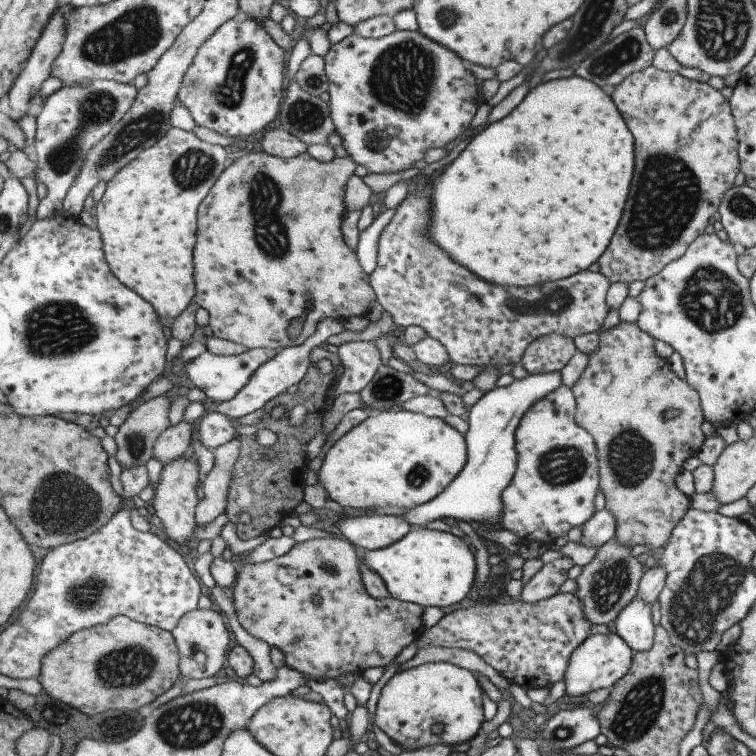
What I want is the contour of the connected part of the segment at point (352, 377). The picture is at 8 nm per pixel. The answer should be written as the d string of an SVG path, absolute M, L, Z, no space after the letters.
M374 341L347 342L338 346L344 372L335 385L335 395L361 393L377 375L383 365Z

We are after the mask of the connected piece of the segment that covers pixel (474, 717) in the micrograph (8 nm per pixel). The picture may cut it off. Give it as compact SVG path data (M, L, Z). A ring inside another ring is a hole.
M441 661L399 672L383 686L373 722L407 751L470 742L485 724L483 690L473 673Z

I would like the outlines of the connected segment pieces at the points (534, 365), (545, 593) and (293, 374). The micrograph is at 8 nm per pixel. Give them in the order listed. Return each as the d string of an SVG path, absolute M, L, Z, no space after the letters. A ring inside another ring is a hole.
M552 333L536 339L527 348L522 363L531 375L560 373L576 352L573 338L569 335Z
M566 557L540 565L538 572L525 578L521 595L515 601L539 603L556 596L567 580L567 572L570 572L573 566L573 560Z
M324 318L317 324L317 330L315 334L310 336L309 339L303 345L297 345L295 347L286 347L280 350L280 354L277 354L272 360L269 360L266 364L263 364L255 374L249 383L235 396L235 399L219 403L216 408L216 412L225 414L233 418L233 420L239 419L246 414L251 414L255 410L263 408L265 404L269 404L269 401L273 400L276 396L280 396L281 393L285 393L285 390L293 384L299 386L299 384L305 379L309 368L311 368L311 356L313 350L323 344L329 336L341 334L343 330L346 330L344 326L345 322L339 319Z

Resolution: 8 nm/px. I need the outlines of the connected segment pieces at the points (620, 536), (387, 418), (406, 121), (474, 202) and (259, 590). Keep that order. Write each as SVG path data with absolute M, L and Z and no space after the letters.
M620 321L615 327L600 329L599 344L592 354L588 355L587 367L579 376L578 382L572 386L575 398L579 398L579 427L587 426L589 434L595 434L595 441L599 442L599 458L603 458L603 494L605 495L605 509L616 519L616 532L613 537L623 545L633 547L637 544L647 544L647 550L662 548L670 538L670 533L677 522L689 509L689 500L675 486L675 475L682 471L683 461L689 457L696 456L700 450L705 436L701 432L701 423L704 422L697 392L690 388L685 380L681 380L671 371L668 361L662 360L654 352L654 338L638 328L638 324Z
M406 410L377 412L328 450L319 470L319 481L327 496L343 507L358 508L361 512L387 506L415 509L438 498L459 477L467 462L466 436L443 419Z
M396 31L379 39L364 38L362 35L355 33L345 38L342 42L333 44L324 60L326 61L326 74L330 81L328 91L330 94L329 104L332 118L337 128L336 132L341 136L343 140L342 146L347 154L353 157L357 164L365 166L368 173L390 173L413 167L412 164L415 164L417 160L424 159L425 153L430 149L445 147L449 142L453 142L455 138L459 138L461 134L465 134L471 128L471 124L478 114L479 105L474 100L478 97L479 81L475 78L475 74L465 68L465 62L463 62L465 60L461 56L431 38L424 36L420 31Z
M573 75L571 78L552 80L530 90L511 113L490 124L486 130L475 135L461 154L440 174L440 180L431 186L430 223L428 238L450 258L467 268L486 282L507 287L543 286L554 281L563 281L586 270L607 249L617 229L634 168L632 135L626 128L611 98L601 92L601 87L589 80Z
M333 531L333 536L331 538L323 538L323 539L313 539L309 540L303 543L296 543L293 548L291 548L290 552L287 552L284 556L281 556L280 558L265 562L263 563L256 563L256 564L250 564L247 563L239 572L238 574L238 580L235 584L235 587L233 588L233 599L234 604L236 607L236 612L238 614L239 621L241 622L241 625L252 635L256 638L262 639L264 642L267 642L271 647L279 648L285 655L286 655L286 665L290 667L291 669L297 670L300 674L303 674L305 676L305 679L339 679L341 676L346 675L355 675L357 674L363 674L368 669L374 668L374 667L386 667L388 664L391 664L391 662L394 662L395 658L399 656L399 652L403 650L403 648L407 648L411 642L416 642L418 640L418 637L423 632L423 620L421 620L421 614L423 614L423 606L420 606L416 603L409 603L406 601L399 601L397 598L394 598L392 595L385 599L377 599L374 598L373 595L370 594L369 591L367 591L366 584L363 581L362 576L362 558L360 554L360 549L355 546L355 544L351 543L349 539L343 537L340 538L340 536L335 536Z

